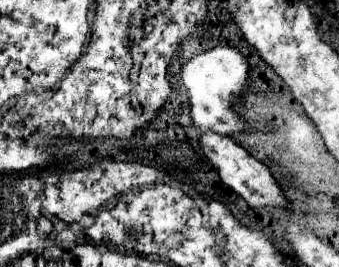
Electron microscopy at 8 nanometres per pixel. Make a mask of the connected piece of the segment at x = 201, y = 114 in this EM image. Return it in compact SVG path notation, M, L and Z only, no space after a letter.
M216 46L186 60L180 68L180 80L190 98L190 114L200 130L214 130L218 134L236 134L244 130L244 120L232 112L232 98L248 84L248 62L232 46Z

